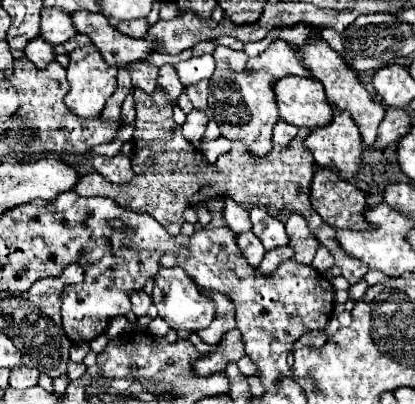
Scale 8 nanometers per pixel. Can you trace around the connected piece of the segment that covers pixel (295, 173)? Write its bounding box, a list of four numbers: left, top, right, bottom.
[76,88,370,284]

